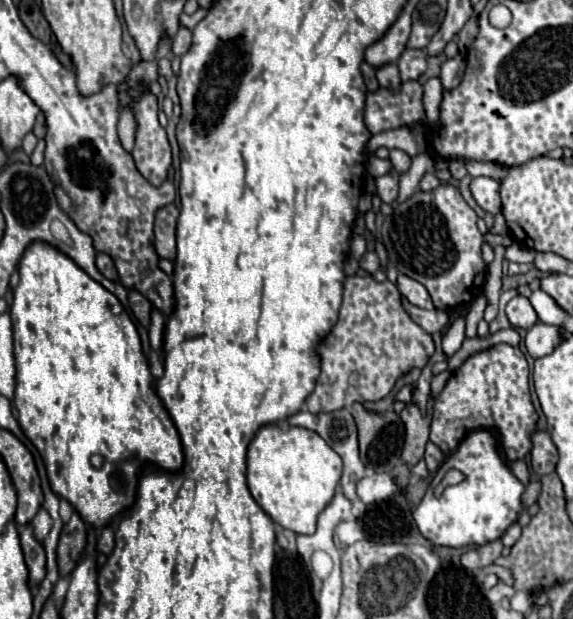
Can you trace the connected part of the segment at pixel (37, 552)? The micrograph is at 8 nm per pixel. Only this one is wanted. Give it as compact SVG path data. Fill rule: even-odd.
M22 526L22 534L20 534L20 542L22 542L22 550L24 550L24 558L30 570L30 584L38 584L44 578L44 566L46 566L46 556L44 556L44 546L42 542L38 542L28 526Z

